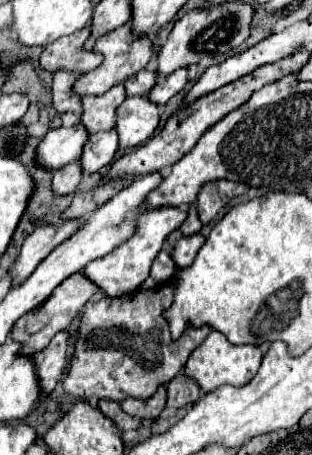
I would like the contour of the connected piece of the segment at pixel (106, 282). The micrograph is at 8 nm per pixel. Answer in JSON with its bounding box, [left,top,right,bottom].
[81,207,185,297]

